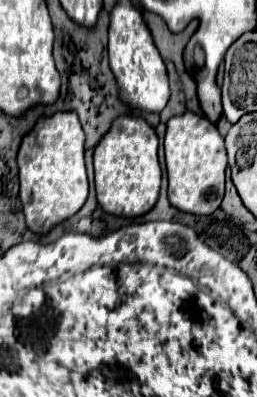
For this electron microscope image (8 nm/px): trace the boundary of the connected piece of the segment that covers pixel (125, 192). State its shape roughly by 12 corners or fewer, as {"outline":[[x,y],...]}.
{"outline":[[123,115],[93,155],[103,211],[139,217],[161,185],[155,129]]}

